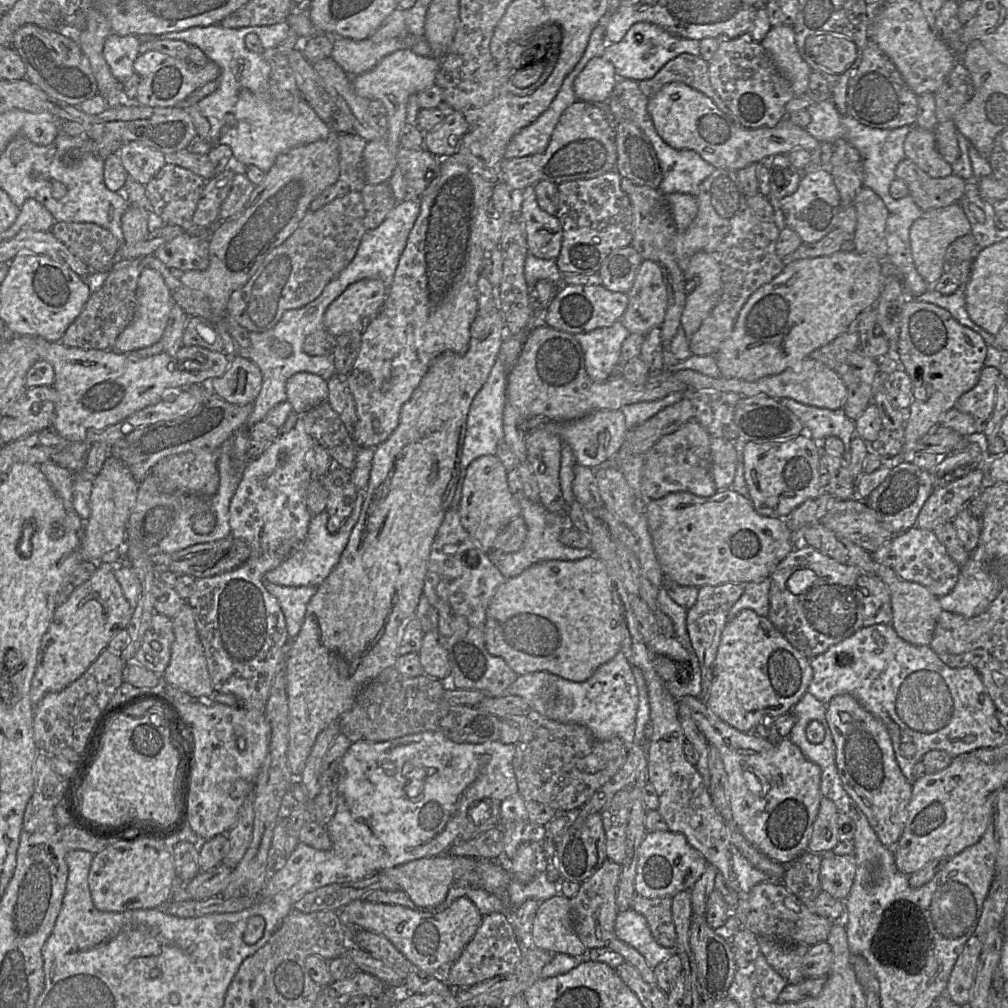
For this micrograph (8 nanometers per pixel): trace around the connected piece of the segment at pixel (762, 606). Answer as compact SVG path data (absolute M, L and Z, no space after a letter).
M770 579L759 583L745 584L744 591L727 615L727 622L744 609L753 610L757 615L767 617L769 612Z

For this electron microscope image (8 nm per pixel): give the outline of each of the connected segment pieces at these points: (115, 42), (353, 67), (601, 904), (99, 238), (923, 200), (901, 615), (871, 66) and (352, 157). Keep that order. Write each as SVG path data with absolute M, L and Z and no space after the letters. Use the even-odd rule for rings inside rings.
M284 20L277 24L268 26L248 26L241 28L224 28L220 24L203 27L195 26L182 31L168 32L160 35L119 36L111 33L105 40L103 56L112 75L118 82L123 84L134 73L133 63L139 56L139 46L142 41L161 39L182 40L190 46L196 46L201 49L209 61L213 61L219 66L220 75L218 78L217 89L210 95L202 98L196 104L199 112L208 120L210 124L208 136L206 138L197 137L197 139L207 140L213 144L213 147L221 144L228 145L233 153L233 165L238 168L245 168L249 165L255 165L266 173L273 166L276 158L280 154L297 146L327 139L332 133L330 127L317 115L315 110L305 100L302 100L290 110L275 109L272 106L272 99L268 89L268 79L271 72L270 65L260 54L251 52L245 46L245 36L248 34L255 34L258 36L265 49L276 49L279 44L286 39L289 29L290 27L287 21ZM228 113L233 115L235 125L230 127L226 132L222 132L222 128L225 125L225 116Z
M325 34L333 41L332 59L350 76L373 69L385 56L405 48L404 36L375 43L370 39L353 40L338 34Z
M606 858L596 873L581 883L577 894L570 899L573 926L579 939L588 950L592 948L607 948L617 952L624 958L625 962L628 962L638 970L645 982L656 985L653 969L647 965L644 957L633 947L621 941L615 934L615 920L619 913L616 896L620 874L621 864Z
M55 221L52 226L51 232L54 237L60 242L62 242L73 255L81 259L90 268L92 272L109 272L115 261L122 260L117 259L117 252L123 243L120 243L109 230L97 224Z
M907 158L898 164L896 179L907 185L909 195L923 212L957 203L964 196L966 185L965 180L953 174L932 178Z
M876 562L876 575L885 583L891 597L891 625L903 640L919 646L929 646L940 613L939 597L924 586L900 578L890 567Z
M868 40L862 61L849 81L847 93L848 115L873 128L895 129L915 126L918 96L905 82L892 60L872 40Z
M339 133L339 176L337 180L315 197L308 210L316 211L349 192L360 192L366 184L363 152L367 141L356 134Z

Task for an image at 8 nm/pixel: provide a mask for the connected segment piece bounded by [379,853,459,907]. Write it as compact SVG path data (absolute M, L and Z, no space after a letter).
M443 853L414 860L379 873L386 875L404 891L418 907L441 904L456 880L459 863L453 855Z

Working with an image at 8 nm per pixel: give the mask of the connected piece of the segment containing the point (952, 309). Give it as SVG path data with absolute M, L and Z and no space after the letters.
M967 283L961 284L959 288L951 295L942 295L941 293L934 290L934 288L930 288L924 294L914 298L914 300L932 303L936 306L946 309L960 324L981 335L988 346L998 347L995 341L995 336L986 332L970 319L966 309L966 285Z

